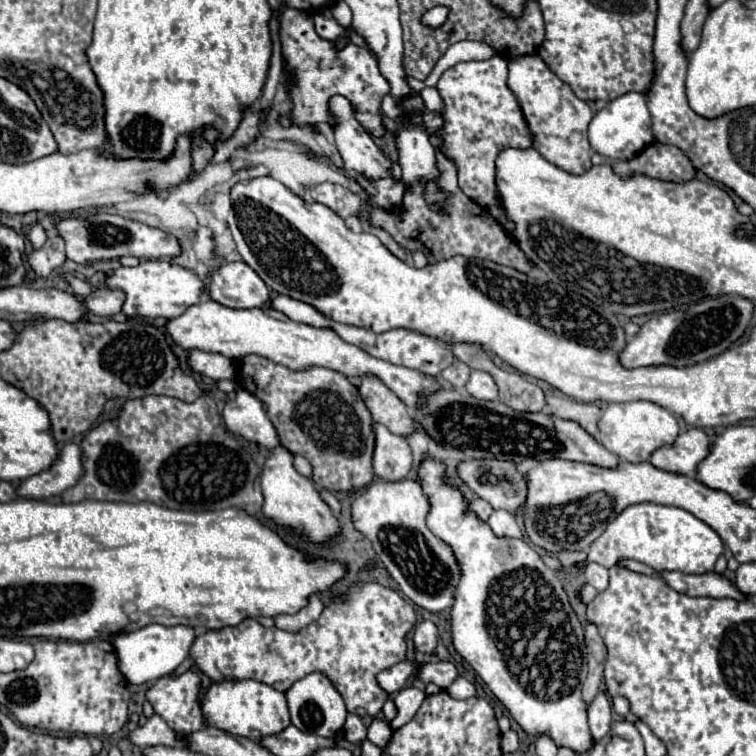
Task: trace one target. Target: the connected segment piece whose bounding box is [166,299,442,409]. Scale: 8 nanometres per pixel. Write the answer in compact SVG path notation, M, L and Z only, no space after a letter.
M206 299L194 307L188 307L180 317L168 321L168 331L184 349L198 349L206 353L220 353L230 359L242 359L246 355L260 355L266 357L278 365L284 365L292 371L304 371L310 367L326 367L334 369L348 379L374 375L378 377L388 389L392 389L410 409L418 407L420 395L430 395L434 391L440 391L442 385L420 371L400 367L382 359L376 359L368 355L364 349L346 343L334 329L328 327L312 327L306 323L290 320L282 312L268 307L253 309L230 309L222 303L216 303L212 299Z

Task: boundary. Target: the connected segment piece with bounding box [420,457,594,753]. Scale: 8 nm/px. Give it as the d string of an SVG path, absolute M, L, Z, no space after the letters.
M426 459L420 463L422 487L430 497L428 529L450 543L454 555L462 567L462 579L456 589L456 601L452 605L452 637L456 651L474 667L490 691L502 701L526 733L548 733L558 747L570 747L576 753L584 753L594 741L590 739L586 707L582 703L582 683L586 679L586 643L584 627L574 615L564 587L556 573L548 569L542 557L530 549L522 539L498 539L486 523L478 523L474 515L464 515L466 501L460 491L442 481L444 463Z

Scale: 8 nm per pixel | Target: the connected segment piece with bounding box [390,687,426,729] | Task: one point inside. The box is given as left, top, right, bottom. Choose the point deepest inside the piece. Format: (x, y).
(408, 701)

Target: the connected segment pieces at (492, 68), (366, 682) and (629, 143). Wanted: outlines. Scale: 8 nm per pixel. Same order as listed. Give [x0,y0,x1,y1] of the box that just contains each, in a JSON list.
[[436,55,534,233],[190,583,414,717],[588,93,652,161]]

